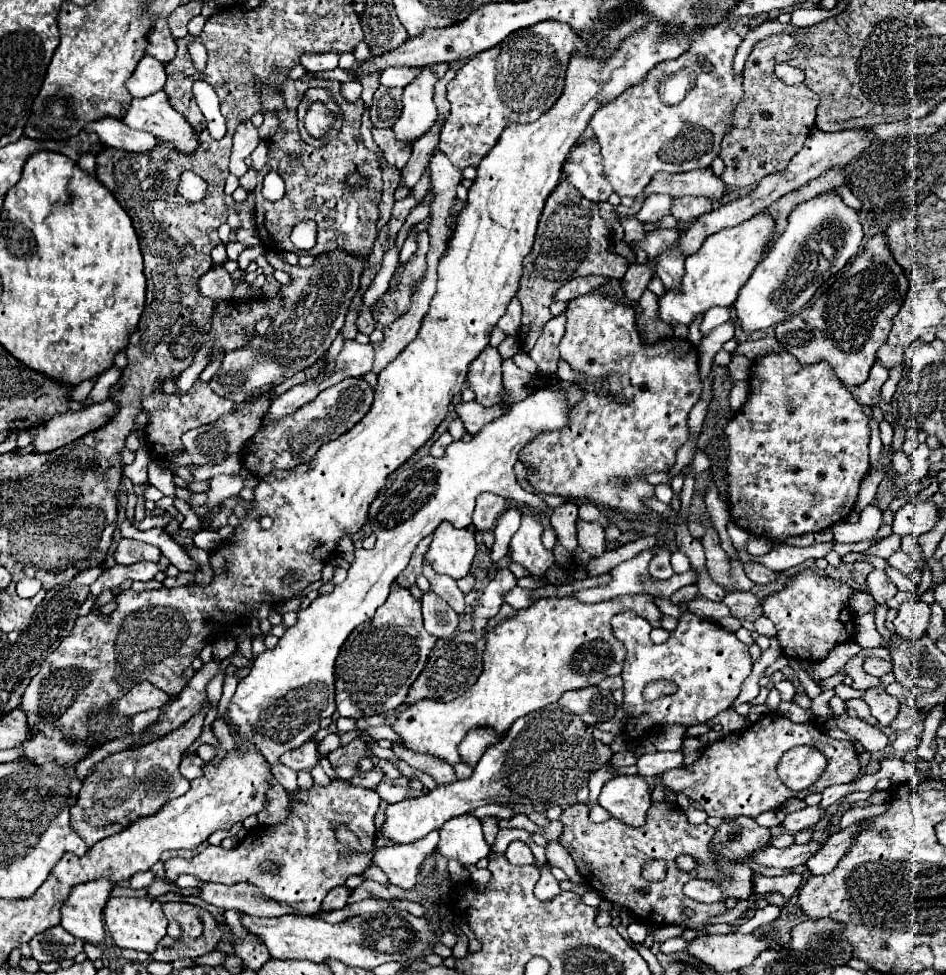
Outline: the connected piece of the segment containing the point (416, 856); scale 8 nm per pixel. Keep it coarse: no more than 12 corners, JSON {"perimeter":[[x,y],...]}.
{"perimeter":[[438,830],[414,844],[372,850],[392,884],[412,890],[418,866],[436,850]]}

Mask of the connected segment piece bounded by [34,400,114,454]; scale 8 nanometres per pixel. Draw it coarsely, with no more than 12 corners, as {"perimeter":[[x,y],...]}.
{"perimeter":[[114,402],[68,410],[34,430],[34,452],[52,452],[96,430]]}

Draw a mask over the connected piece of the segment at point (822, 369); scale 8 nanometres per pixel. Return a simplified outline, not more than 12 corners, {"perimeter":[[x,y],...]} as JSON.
{"perimeter":[[758,358],[724,426],[736,526],[848,518],[870,420],[826,362]]}

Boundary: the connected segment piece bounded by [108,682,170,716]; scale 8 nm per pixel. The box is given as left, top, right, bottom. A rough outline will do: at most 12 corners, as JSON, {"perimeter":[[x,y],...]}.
{"perimeter":[[140,682],[108,710],[120,716],[160,708],[170,696]]}

